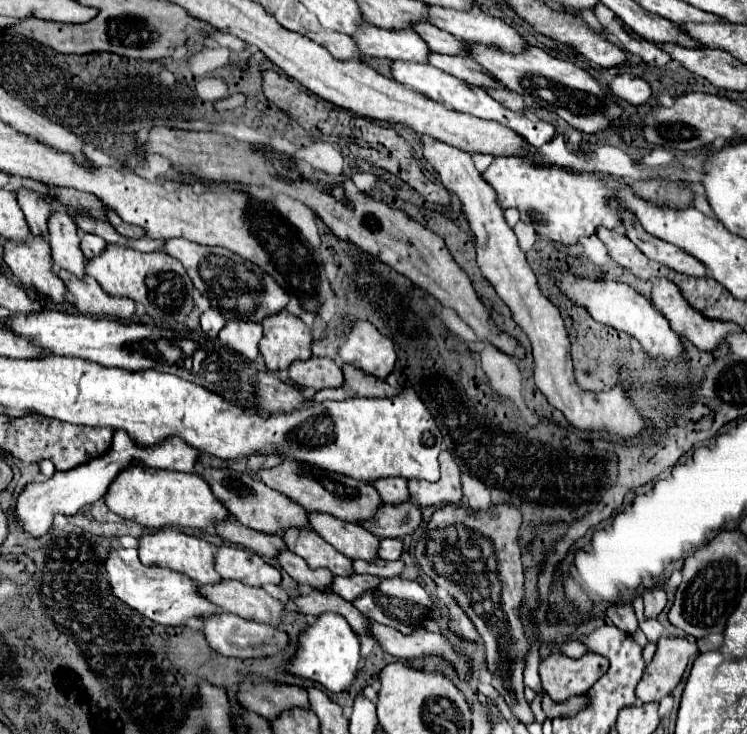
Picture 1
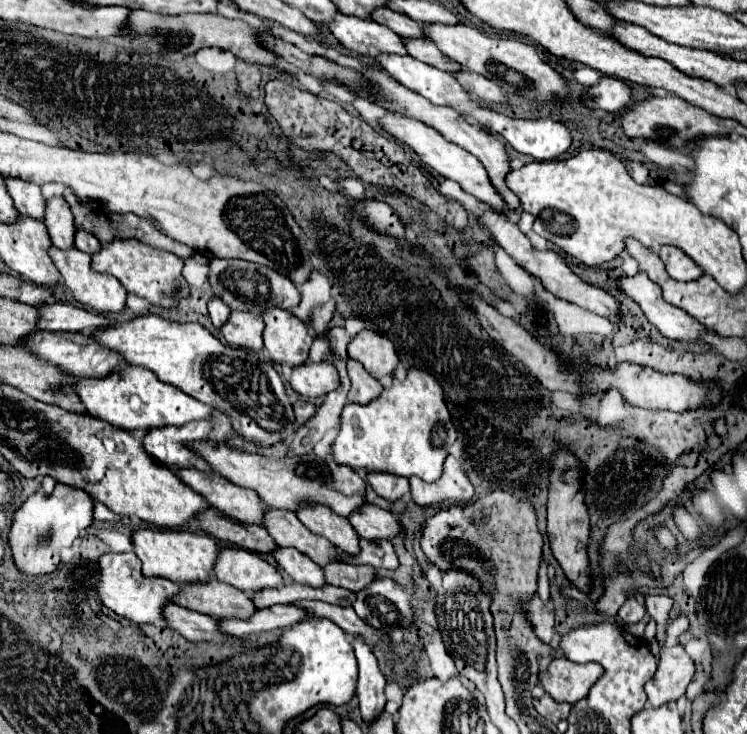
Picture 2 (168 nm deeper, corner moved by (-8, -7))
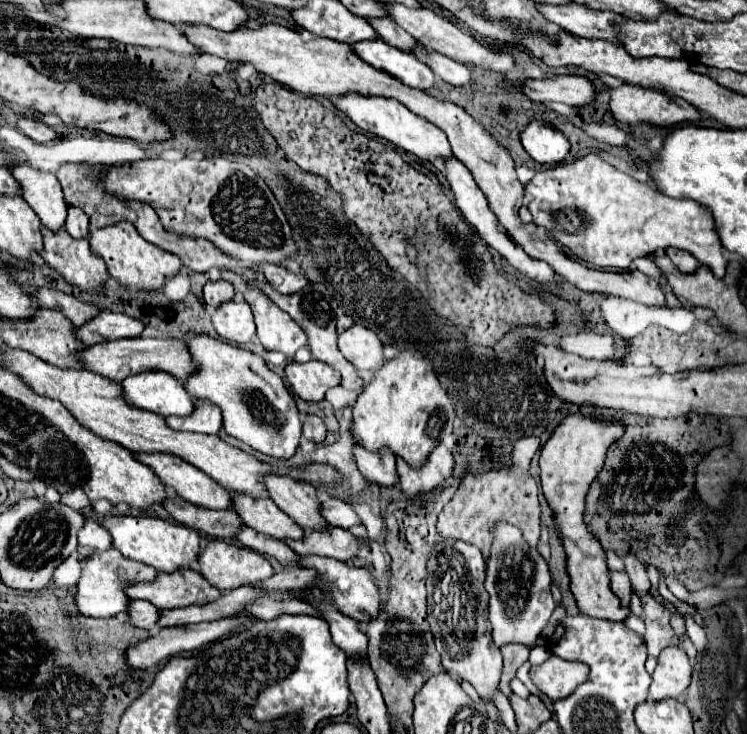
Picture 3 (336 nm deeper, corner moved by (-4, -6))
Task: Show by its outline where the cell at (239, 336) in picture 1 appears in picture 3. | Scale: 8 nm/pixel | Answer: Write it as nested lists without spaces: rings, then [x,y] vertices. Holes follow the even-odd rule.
[[[246,301],[222,303],[212,313],[212,325],[222,339],[226,339],[228,343],[236,343],[236,345],[250,343],[256,333],[254,317]]]

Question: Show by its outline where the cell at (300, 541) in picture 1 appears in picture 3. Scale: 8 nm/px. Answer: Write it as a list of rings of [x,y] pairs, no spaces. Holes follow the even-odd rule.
[[[234,493],[232,509],[248,527],[256,529],[258,533],[270,535],[280,541],[304,537],[304,529],[298,527],[284,511],[280,511],[272,499],[254,499],[250,495]]]

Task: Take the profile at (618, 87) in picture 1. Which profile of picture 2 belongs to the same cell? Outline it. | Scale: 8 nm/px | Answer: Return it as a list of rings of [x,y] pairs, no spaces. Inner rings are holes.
[[[602,76],[596,86],[590,88],[592,102],[588,102],[590,108],[602,108],[606,112],[620,112],[626,110],[634,98],[632,98],[632,88],[616,78]]]

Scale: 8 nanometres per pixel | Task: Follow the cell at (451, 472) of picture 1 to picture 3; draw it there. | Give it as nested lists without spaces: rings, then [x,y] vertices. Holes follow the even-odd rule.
[[[440,443],[436,449],[432,449],[432,453],[428,455],[428,459],[424,461],[424,467],[410,467],[408,463],[404,463],[402,459],[398,459],[396,463],[398,467],[398,477],[400,477],[400,489],[406,495],[418,495],[418,493],[426,493],[434,487],[444,485],[450,477],[452,477],[452,469],[454,469],[454,457],[452,453]]]

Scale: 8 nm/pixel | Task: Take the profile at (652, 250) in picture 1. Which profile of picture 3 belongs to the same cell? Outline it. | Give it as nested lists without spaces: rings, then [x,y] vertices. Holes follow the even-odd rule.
[[[668,247],[668,249],[666,249],[666,255],[668,255],[668,257],[676,263],[676,267],[678,267],[680,271],[684,271],[684,273],[692,273],[692,271],[696,271],[696,267],[700,265],[694,255],[690,255],[688,251],[682,251],[682,249],[672,249],[672,247]]]

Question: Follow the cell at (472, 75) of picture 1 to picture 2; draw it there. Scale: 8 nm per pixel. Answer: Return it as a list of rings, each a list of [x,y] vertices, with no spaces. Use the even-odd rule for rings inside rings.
[[[404,38],[406,42],[406,48],[408,48],[408,54],[424,64],[430,64],[430,66],[436,66],[438,70],[444,70],[444,72],[450,72],[450,74],[456,74],[462,70],[460,64],[456,64],[454,60],[450,60],[448,56],[444,56],[436,44],[432,44],[432,40],[408,40]]]

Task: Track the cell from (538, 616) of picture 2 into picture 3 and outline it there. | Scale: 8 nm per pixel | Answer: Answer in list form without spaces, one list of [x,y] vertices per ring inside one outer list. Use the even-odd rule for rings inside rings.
[[[504,521],[496,525],[498,527],[494,529],[484,581],[484,587],[490,593],[490,623],[494,629],[492,637],[498,647],[508,643],[530,645],[540,637],[556,607],[550,591],[552,577],[546,559],[538,553],[538,549],[532,549],[528,543],[524,543],[518,527]]]

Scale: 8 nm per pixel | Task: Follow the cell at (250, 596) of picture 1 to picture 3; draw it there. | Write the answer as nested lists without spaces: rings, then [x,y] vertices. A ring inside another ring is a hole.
[[[176,569],[172,573],[158,573],[152,583],[130,585],[124,593],[130,599],[144,599],[160,609],[202,605],[222,595],[198,571],[192,571],[192,569]]]

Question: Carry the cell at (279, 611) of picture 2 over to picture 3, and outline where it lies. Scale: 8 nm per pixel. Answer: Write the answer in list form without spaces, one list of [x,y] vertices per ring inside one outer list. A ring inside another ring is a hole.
[[[218,619],[218,621],[210,621],[210,623],[196,623],[196,625],[182,625],[182,627],[166,627],[160,629],[156,635],[128,647],[126,651],[126,663],[130,669],[142,671],[142,669],[150,669],[152,665],[160,663],[162,659],[168,659],[180,651],[194,651],[200,649],[204,645],[210,645],[212,641],[222,639],[224,635],[228,635],[228,631],[234,631],[236,627],[244,625],[248,619]]]

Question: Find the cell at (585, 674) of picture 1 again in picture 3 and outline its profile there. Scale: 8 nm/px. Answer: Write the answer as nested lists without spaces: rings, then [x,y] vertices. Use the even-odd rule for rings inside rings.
[[[550,655],[542,665],[530,667],[530,679],[544,695],[558,701],[574,693],[574,689],[588,679],[588,671],[584,663],[572,663]]]

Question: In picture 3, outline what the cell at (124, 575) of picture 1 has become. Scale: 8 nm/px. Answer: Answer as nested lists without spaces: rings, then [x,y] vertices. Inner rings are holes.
[[[106,549],[100,553],[92,553],[82,561],[82,575],[76,585],[74,603],[78,611],[86,617],[114,617],[114,615],[126,615],[130,599],[126,597],[124,589],[132,583],[152,581],[156,577],[156,569],[132,559],[122,557],[120,551]]]

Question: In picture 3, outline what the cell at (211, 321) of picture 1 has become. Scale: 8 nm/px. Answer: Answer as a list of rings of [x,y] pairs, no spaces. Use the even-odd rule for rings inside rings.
[[[218,279],[218,281],[208,281],[204,285],[204,303],[210,307],[210,309],[216,309],[218,305],[230,301],[234,297],[234,287],[232,283],[224,281],[224,279]]]

